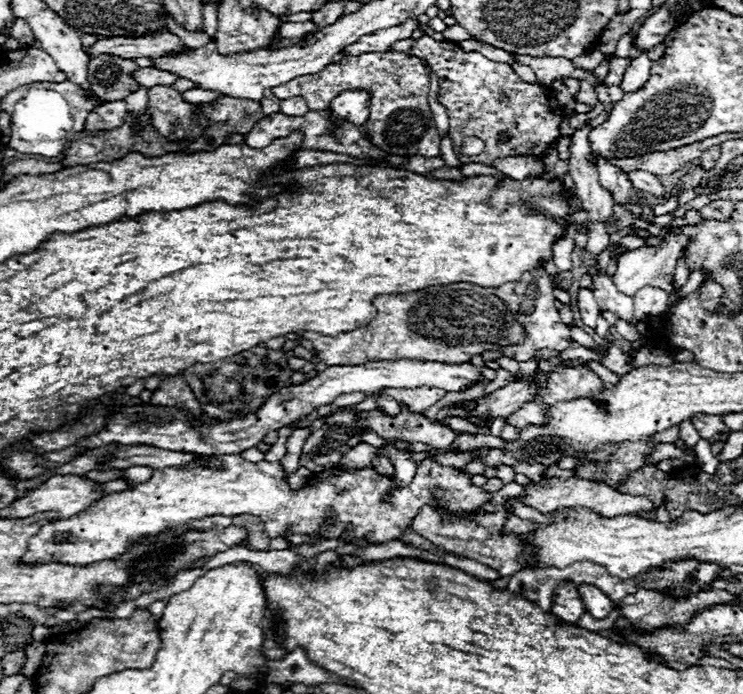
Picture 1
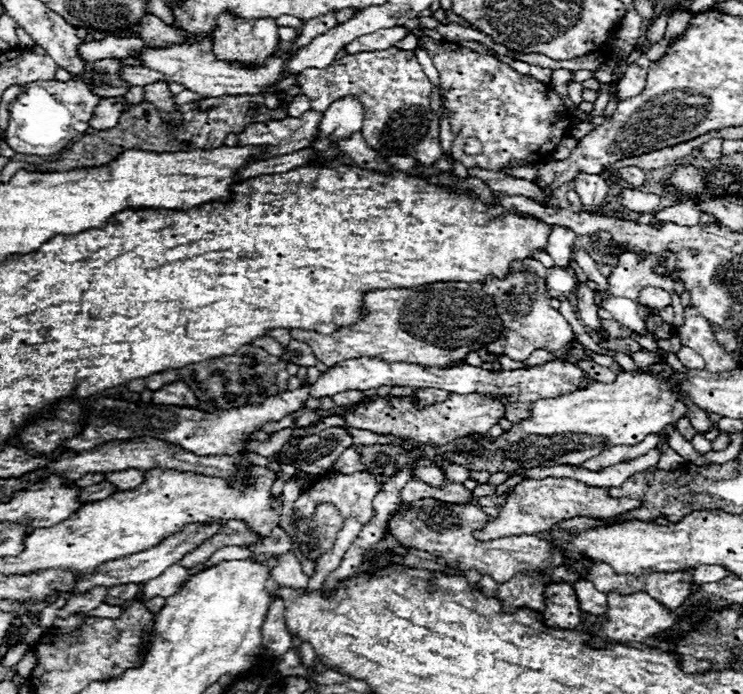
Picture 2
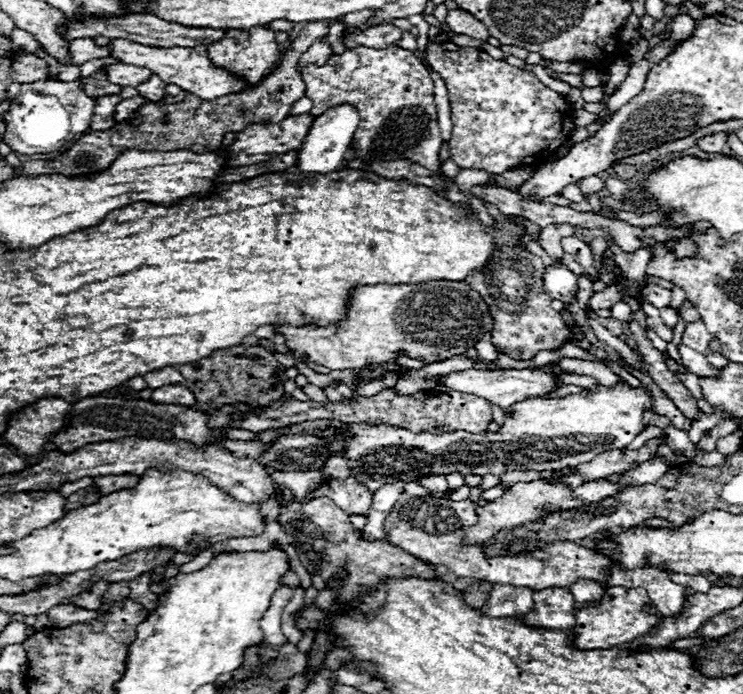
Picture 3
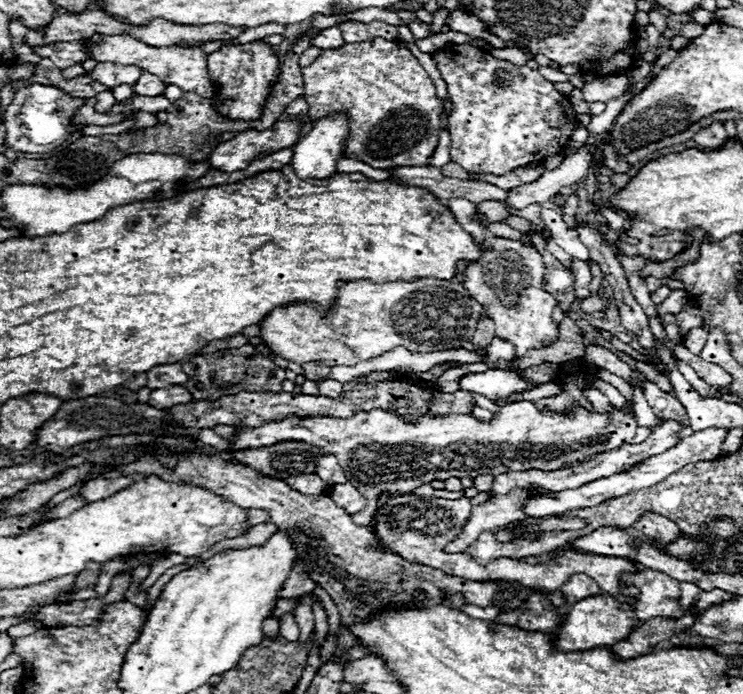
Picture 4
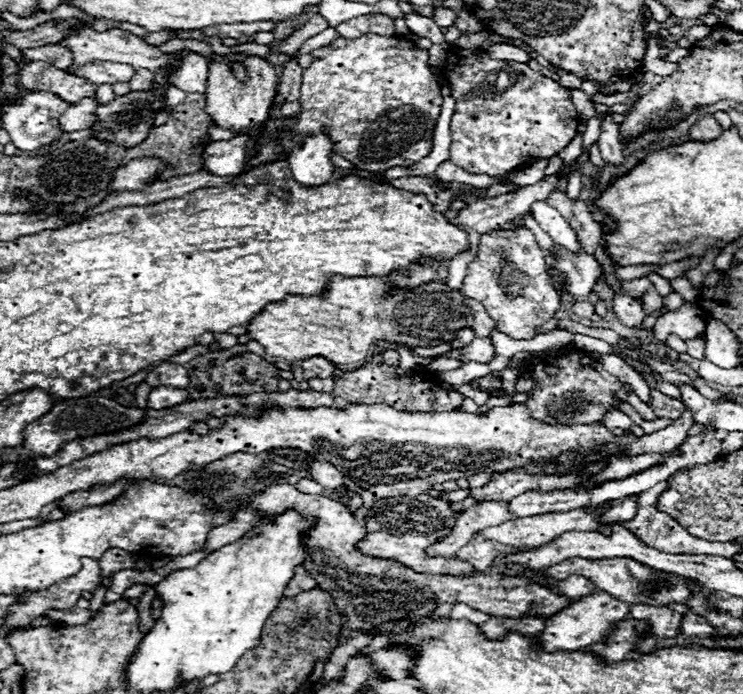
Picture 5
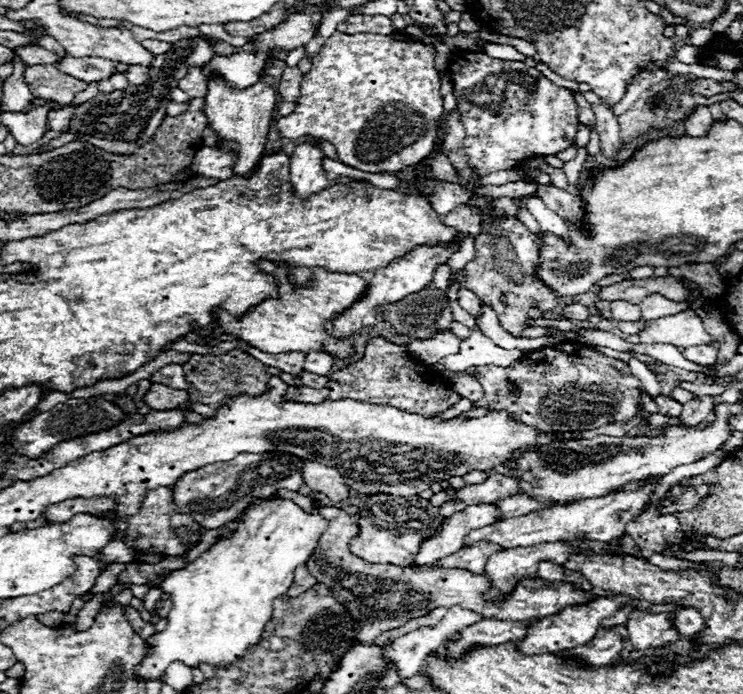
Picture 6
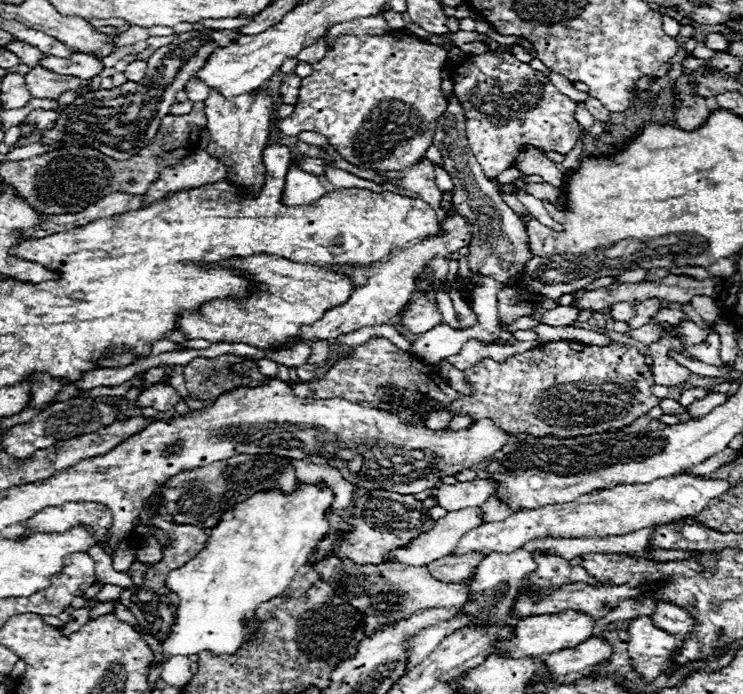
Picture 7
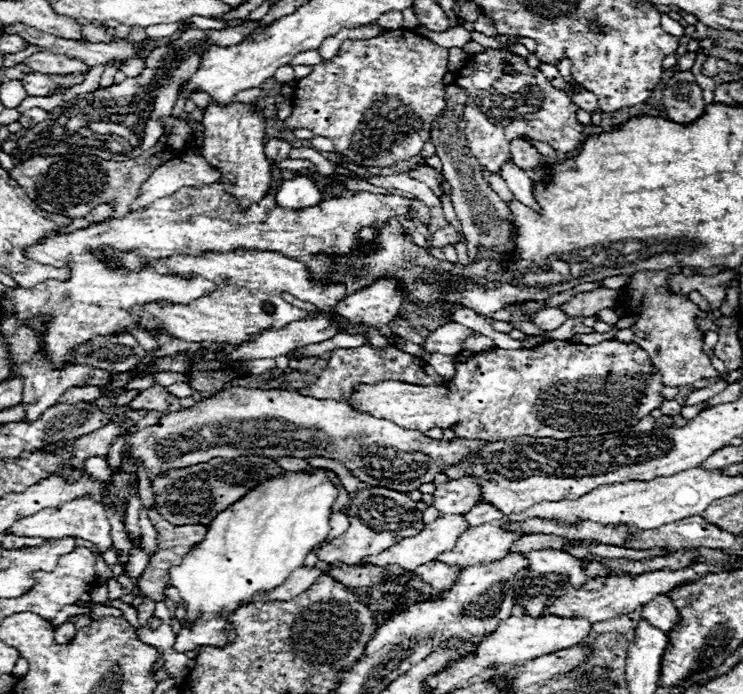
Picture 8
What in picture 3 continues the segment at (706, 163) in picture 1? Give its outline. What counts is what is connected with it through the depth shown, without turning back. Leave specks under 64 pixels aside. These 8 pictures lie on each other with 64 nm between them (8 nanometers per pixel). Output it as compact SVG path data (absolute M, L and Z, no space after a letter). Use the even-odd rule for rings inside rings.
M716 132L712 136L702 136L698 140L698 146L708 152L708 154L718 154L718 152L726 152L726 134L724 132Z

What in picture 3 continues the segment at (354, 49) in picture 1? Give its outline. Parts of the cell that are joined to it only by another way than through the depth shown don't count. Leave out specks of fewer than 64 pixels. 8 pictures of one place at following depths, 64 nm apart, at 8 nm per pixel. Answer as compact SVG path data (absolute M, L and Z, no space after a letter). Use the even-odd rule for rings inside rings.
M380 24L372 26L368 30L356 30L354 34L344 36L346 48L354 46L370 46L370 48L380 48L388 44L396 44L402 38L402 30L392 26L392 24Z

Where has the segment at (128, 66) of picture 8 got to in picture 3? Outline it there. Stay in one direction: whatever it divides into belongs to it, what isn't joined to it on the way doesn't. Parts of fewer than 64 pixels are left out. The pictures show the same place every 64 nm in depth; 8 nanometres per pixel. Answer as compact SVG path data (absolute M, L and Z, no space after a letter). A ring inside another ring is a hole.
M152 74L146 82L142 82L140 86L136 86L136 90L138 90L138 94L140 96L144 96L144 98L148 98L148 100L152 100L152 102L156 102L156 100L162 100L164 96L166 96L166 84L156 76L156 74Z

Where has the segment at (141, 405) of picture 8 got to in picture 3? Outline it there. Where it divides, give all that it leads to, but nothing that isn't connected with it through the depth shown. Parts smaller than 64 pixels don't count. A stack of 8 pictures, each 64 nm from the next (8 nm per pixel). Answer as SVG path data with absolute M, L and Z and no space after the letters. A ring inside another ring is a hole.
M170 384L170 386L162 386L162 388L154 390L150 400L158 402L158 404L180 404L180 406L196 404L196 398L192 396L192 392L180 384Z

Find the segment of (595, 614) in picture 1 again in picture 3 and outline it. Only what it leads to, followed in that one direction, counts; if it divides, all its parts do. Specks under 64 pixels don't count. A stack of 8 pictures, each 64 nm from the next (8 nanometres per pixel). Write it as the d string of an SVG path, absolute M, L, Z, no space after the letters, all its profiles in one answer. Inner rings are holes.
M579 579L569 586L569 590L574 597L576 608L596 603L602 598L602 594L604 594L604 588L597 582L588 579Z

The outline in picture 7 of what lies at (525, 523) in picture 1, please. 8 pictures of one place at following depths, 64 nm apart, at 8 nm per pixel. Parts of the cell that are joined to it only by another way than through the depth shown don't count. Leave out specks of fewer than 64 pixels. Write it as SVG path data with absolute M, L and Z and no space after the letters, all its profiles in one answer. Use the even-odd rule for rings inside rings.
M458 510L456 514L446 514L436 520L432 530L414 538L408 546L396 548L388 554L390 560L396 560L406 566L426 566L432 560L444 558L458 546L458 540L468 530L480 526L480 510Z

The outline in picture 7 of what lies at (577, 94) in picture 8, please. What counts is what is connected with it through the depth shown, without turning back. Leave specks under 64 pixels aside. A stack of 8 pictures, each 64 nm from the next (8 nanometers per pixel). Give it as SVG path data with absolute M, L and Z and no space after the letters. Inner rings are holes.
M588 96L588 98L584 100L584 106L586 106L586 110L588 110L596 120L602 120L604 124L610 120L610 112L608 112L594 96Z

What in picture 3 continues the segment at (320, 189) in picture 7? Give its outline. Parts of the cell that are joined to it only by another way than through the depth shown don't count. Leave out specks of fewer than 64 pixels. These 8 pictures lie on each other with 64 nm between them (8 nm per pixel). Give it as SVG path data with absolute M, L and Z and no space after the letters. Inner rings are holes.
M336 106L328 110L328 114L322 114L320 118L316 118L302 146L296 150L298 152L296 168L302 174L328 174L338 170L342 160L348 158L348 146L350 146L352 134L356 132L356 126L358 126L358 114L356 110L352 110L352 106Z

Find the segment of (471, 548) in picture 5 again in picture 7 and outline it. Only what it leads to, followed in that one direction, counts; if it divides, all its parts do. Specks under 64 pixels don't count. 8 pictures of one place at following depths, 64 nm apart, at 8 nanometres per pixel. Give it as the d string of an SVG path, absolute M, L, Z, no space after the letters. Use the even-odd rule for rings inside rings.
M466 554L464 558L440 558L440 562L430 562L426 568L438 582L460 582L472 574L474 566L478 566L482 558L484 556L480 554Z

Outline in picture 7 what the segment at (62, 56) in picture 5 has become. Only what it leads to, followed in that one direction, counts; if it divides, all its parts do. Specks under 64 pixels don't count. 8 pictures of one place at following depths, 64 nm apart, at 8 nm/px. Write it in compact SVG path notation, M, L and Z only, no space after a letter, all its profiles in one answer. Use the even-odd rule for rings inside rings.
M12 40L8 46L4 46L6 50L10 50L10 52L14 52L14 54L18 54L20 58L22 58L22 64L26 64L26 66L36 66L38 64L38 60L40 60L40 56L42 56L42 52L40 50L36 50L34 46L28 46L26 42L20 42L20 40Z

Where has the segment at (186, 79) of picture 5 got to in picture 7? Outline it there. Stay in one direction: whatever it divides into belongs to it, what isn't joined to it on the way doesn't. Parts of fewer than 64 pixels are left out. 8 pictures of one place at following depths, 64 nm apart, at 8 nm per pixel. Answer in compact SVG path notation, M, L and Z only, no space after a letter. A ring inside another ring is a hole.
M194 78L192 82L188 82L188 88L184 88L186 92L188 92L188 98L192 100L192 102L204 102L206 98L208 98L208 86L204 86L204 82L200 82L198 78Z

